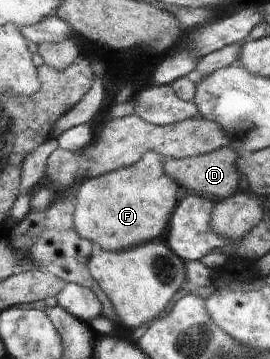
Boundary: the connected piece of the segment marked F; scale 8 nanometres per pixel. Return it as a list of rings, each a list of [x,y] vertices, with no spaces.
[[[147,151],[140,163],[112,171],[112,175],[100,175],[88,179],[77,187],[74,193],[75,210],[73,224],[75,230],[87,240],[98,243],[102,250],[130,250],[140,243],[148,243],[160,237],[168,225],[168,219],[178,205],[178,199],[184,197],[184,191],[166,177],[164,157],[157,151]]]

